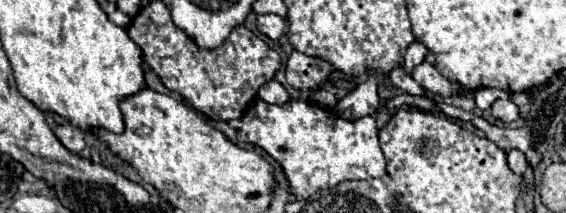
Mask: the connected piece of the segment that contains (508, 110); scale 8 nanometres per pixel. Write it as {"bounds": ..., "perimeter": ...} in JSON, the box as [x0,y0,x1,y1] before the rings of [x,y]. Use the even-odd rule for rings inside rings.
{"bounds":[490,99,518,123],"perimeter":[[[496,99],[490,109],[492,115],[502,123],[512,123],[518,119],[518,107],[512,103],[512,99]]]}

